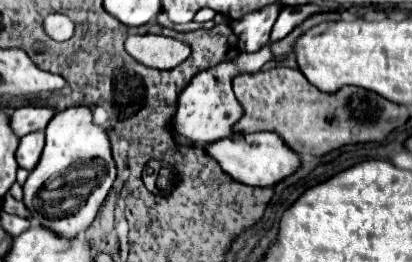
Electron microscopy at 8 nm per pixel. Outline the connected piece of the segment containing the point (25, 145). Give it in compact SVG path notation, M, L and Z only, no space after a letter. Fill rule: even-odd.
M42 131L24 135L20 139L20 145L18 145L18 151L16 151L18 167L22 167L26 171L32 171L36 167L38 159L40 159L42 149L44 149L44 133Z

